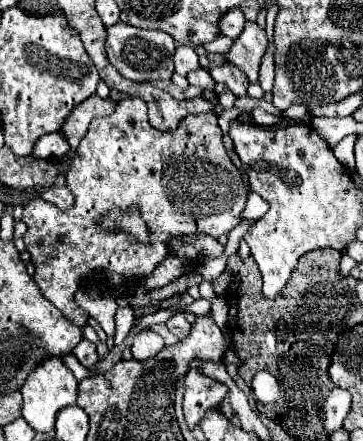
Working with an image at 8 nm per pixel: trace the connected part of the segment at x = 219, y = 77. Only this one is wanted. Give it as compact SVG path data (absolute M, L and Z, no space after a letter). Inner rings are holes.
M228 62L220 64L218 68L212 68L210 70L210 76L214 78L214 82L222 82L236 96L244 96L246 94L246 88L250 86L246 82L246 78L242 78L242 74L238 74L238 70L234 70L234 66L230 66Z

